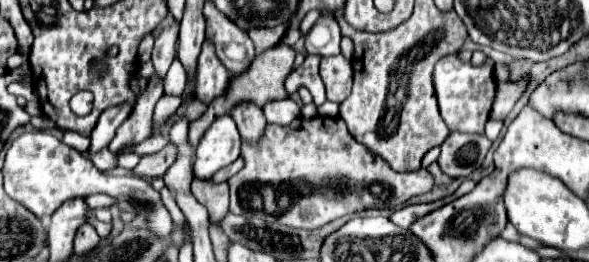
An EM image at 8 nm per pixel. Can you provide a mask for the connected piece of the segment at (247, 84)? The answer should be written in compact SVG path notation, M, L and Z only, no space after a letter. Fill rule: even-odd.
M280 42L278 48L268 48L268 52L256 54L254 60L252 60L252 64L250 64L250 68L248 68L246 72L242 72L242 74L230 74L232 80L228 82L228 92L226 92L224 96L218 96L216 100L212 100L210 106L208 106L208 110L204 112L204 116L198 118L198 120L194 120L194 122L190 124L190 136L188 136L190 142L196 146L198 140L202 138L202 134L206 132L206 128L212 124L212 120L214 120L218 114L228 114L230 108L232 108L234 104L238 104L238 102L248 100L248 102L256 102L258 106L262 106L262 104L270 102L270 100L286 98L288 92L284 94L284 80L286 80L286 76L292 72L294 56L296 56L294 50L292 50L290 46L286 46L286 44Z

